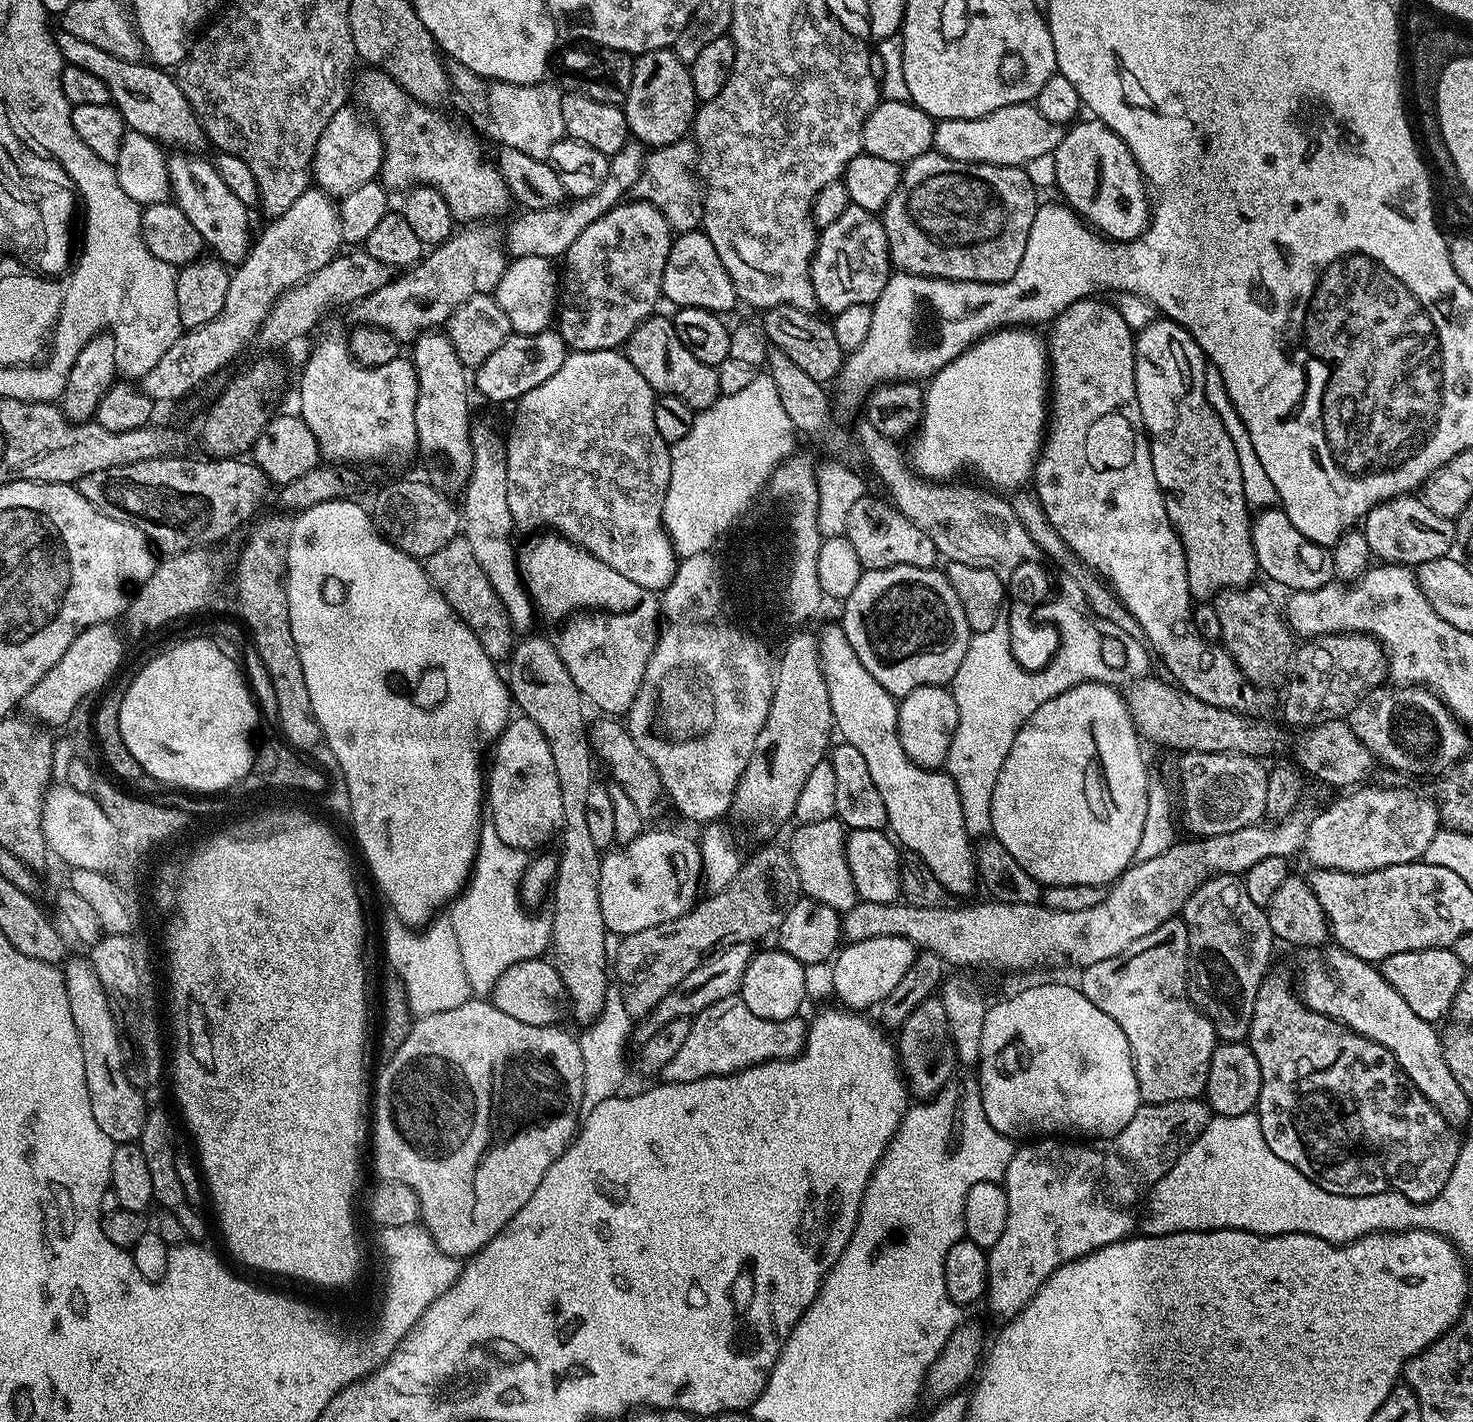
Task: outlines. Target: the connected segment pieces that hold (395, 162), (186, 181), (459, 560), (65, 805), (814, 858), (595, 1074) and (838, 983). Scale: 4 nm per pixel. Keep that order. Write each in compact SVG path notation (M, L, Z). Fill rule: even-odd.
M364 70L359 76L360 73L354 80L354 96L364 103L364 108L370 115L376 116L375 123L384 138L384 165L380 168L379 179L385 188L407 190L418 184L430 184L439 190L442 198L446 198L446 206L450 206L450 214L456 222L484 222L507 210L510 197L508 187L500 176L500 170L489 161L489 165L484 161L484 156L480 153L480 144L470 133L456 133L451 122L439 116L439 111L419 104L413 96L406 95L385 72Z
M176 152L167 157L167 162L171 199L180 207L182 214L190 218L190 226L198 230L198 234L217 260L228 266L241 264L250 251L249 205L234 198L234 193L227 189L222 178L218 178L218 170L211 159L203 160L200 156L187 156L184 152Z
M458 534L442 550L434 550L428 559L423 561L423 571L428 577L429 585L438 593L452 615L460 619L470 632L482 642L489 658L497 662L504 662L512 655L514 647L514 629L510 618L506 614L506 606L494 592L494 586L482 574L482 566L478 566L478 558L474 558L474 550L470 550L470 542L462 534Z
M64 782L58 784L49 787L42 810L42 830L49 853L68 864L69 869L108 868L108 864L112 864L112 852L116 852L116 836L112 836L109 819L104 820L104 816L100 816L102 806L91 795L79 793Z
M833 818L826 822L802 824L795 830L797 832L793 834L792 841L787 841L786 847L792 855L794 870L798 870L801 893L830 906L835 912L843 914L850 911L858 903L858 897L850 866L847 865L844 825Z
M609 987L598 1018L579 1033L578 1039L582 1050L582 1070L584 1071L584 1089L582 1090L581 1113L588 1113L598 1102L606 1102L611 1096L621 1091L620 1083L624 1080L624 1043L634 1028L634 1017L626 1010L619 987Z
M875 936L845 943L831 961L835 997L852 1010L868 1010L864 1008L871 1004L879 1005L888 997L890 990L902 982L902 974L906 974L906 970L910 970L911 964L916 961L917 951L912 941L897 936Z

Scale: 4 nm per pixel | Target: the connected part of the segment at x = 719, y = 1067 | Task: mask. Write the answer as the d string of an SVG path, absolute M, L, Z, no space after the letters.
M739 995L722 998L722 1002L714 1002L714 1006L691 1017L690 1034L686 1034L686 1042L682 1042L674 1058L666 1062L663 1079L670 1084L694 1082L698 1078L740 1072L767 1060L791 1060L804 1047L806 1024L800 1019L799 1015L788 1020L758 1018L758 1014L754 1014L754 1010L750 1010Z

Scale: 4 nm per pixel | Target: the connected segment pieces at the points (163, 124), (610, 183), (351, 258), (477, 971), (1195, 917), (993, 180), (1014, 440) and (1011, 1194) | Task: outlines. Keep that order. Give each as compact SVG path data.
M63 30L57 31L55 37L65 65L73 64L82 70L90 70L90 74L106 82L111 107L119 112L131 131L141 132L157 142L164 142L167 136L177 136L188 144L202 140L200 119L194 114L186 94L182 94L179 79L171 71L151 62L135 64L114 58L114 54L106 54L106 50L98 50L98 46L82 42L82 38L74 38L74 34Z
M639 142L624 144L622 150L618 150L610 157L606 178L602 180L602 186L594 195L591 197L579 197L569 204L557 205L555 208L527 209L516 220L512 221L508 228L505 227L502 238L505 253L513 259L544 257L554 260L563 257L582 230L586 230L590 223L597 221L598 218L602 218L610 210L617 208L627 197L624 195L627 192L629 195L635 189L645 163L645 145Z
M352 250L338 254L326 266L316 271L310 279L296 288L284 292L272 307L271 314L264 319L258 340L268 348L280 348L299 336L306 335L318 322L326 308L336 304L353 305L364 300L374 290L381 289L392 278L392 270L363 250Z
M491 822L481 823L472 875L446 912L447 920L454 926L454 938L458 938L458 954L462 954L466 982L477 997L484 998L492 993L510 966L541 959L545 955L544 951L549 951L552 942L551 923L547 919L527 916L520 909L522 881L529 863L530 856L525 849L506 846L506 842L498 838L498 830L494 830Z
M1217 874L1209 876L1204 883L1192 891L1190 898L1186 901L1182 909L1182 919L1186 926L1186 934L1188 935L1188 958L1190 961L1190 984L1194 989L1194 999L1202 1009L1204 1015L1210 1018L1210 1022L1216 1030L1217 1037L1224 1042L1244 1042L1247 1041L1248 1031L1252 1025L1252 1015L1254 1014L1254 1002L1256 995L1260 989L1260 983L1266 979L1264 970L1268 966L1268 962L1272 958L1272 944L1274 945L1274 937L1270 930L1270 922L1268 921L1268 913L1265 909L1260 908L1254 903L1250 894L1246 894L1243 879L1237 878L1232 874Z
M935 150L923 152L918 158L908 161L903 165L900 181L894 194L886 202L882 210L882 223L884 234L888 243L888 258L893 269L909 272L912 276L926 276L933 280L961 280L964 283L974 284L1005 284L1014 278L1014 270L1018 270L1018 262L1022 262L1022 253L1026 250L1026 238L1030 238L1030 226L1034 226L1034 218L1038 201L1032 184L1023 167L1010 168L1008 166L994 166L993 164L970 164L961 167L956 172L948 172L950 161Z
M1028 326L997 328L932 373L928 388L926 384L922 392L920 418L912 440L910 464L917 477L948 482L951 476L976 468L977 474L996 488L1020 488L1033 479L1040 450L1046 443L1046 421L1050 416L1048 348L1045 337L1036 332L1039 331Z
M1036 1138L1031 1142L1024 1144L1015 1149L1010 1158L1010 1162L1004 1171L1002 1187L1006 1194L1006 1202L1008 1203L1008 1213L1006 1214L1006 1230L1002 1230L1002 1238L998 1238L998 1242L994 1242L994 1246L987 1249L988 1254L988 1290L986 1293L986 1301L988 1300L988 1308L996 1316L1001 1316L1001 1321L1007 1322L1012 1317L1026 1307L1034 1298L1034 1294L1044 1283L1057 1272L1063 1264L1069 1264L1075 1260L1080 1260L1084 1256L1097 1252L1100 1248L1105 1248L1111 1244L1118 1243L1120 1240L1129 1239L1137 1231L1136 1220L1127 1212L1127 1207L1121 1206L1119 1203L1113 1202L1111 1199L1103 1200L1100 1197L1100 1182L1102 1183L1102 1173L1106 1163L1105 1157L1100 1157L1092 1148L1087 1148L1084 1144L1067 1144L1064 1138Z

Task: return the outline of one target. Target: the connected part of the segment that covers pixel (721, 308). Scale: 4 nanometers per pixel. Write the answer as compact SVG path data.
M700 230L681 232L673 239L660 291L676 308L705 308L725 314L738 304L736 287L726 274L726 266L722 266L722 258L718 258L718 250L714 250L714 242Z

